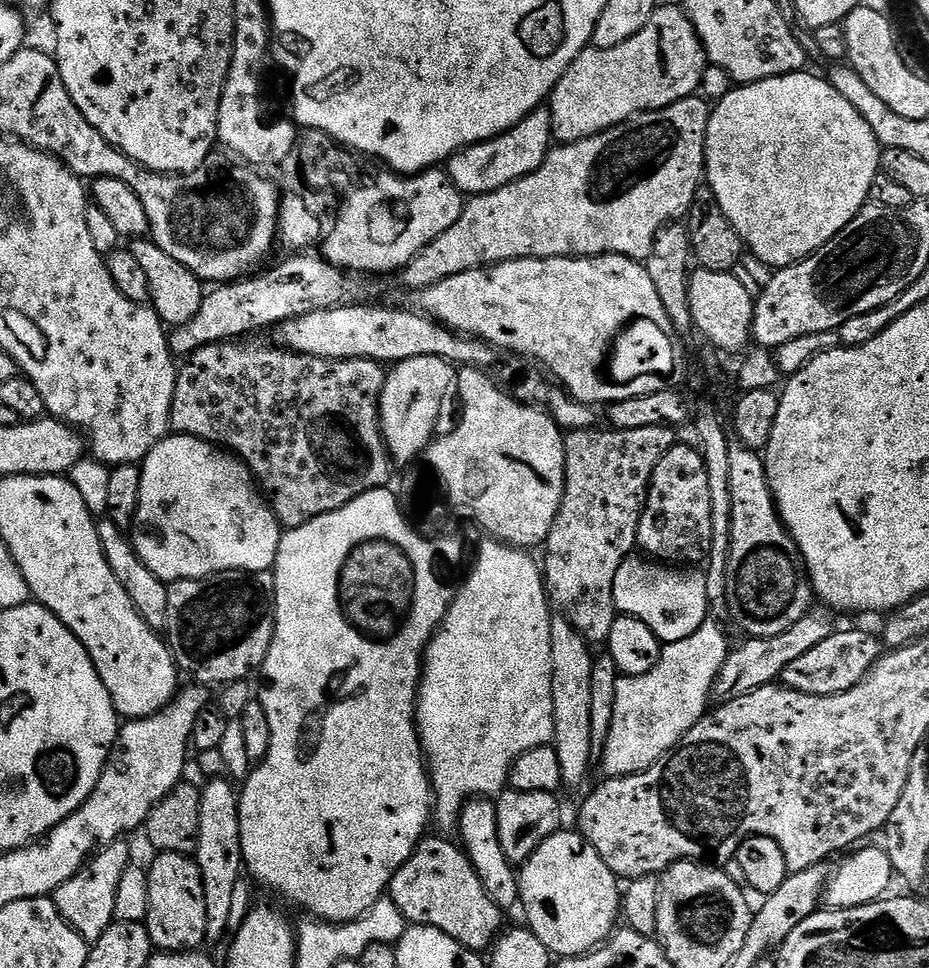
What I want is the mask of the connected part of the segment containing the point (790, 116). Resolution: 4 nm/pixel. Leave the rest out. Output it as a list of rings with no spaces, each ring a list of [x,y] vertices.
[[[808,70],[787,73],[785,76],[766,78],[762,81],[754,81],[752,84],[741,84],[733,87],[721,100],[715,101],[708,117],[708,129],[706,130],[706,146],[704,147],[704,166],[706,169],[706,184],[712,187],[711,195],[714,197],[716,207],[727,220],[738,230],[738,234],[744,239],[747,251],[753,252],[764,264],[769,264],[769,269],[779,270],[789,268],[797,264],[810,254],[818,251],[823,244],[830,242],[830,238],[838,235],[852,219],[855,218],[864,205],[869,203],[872,195],[872,183],[882,172],[882,149],[874,136],[874,130],[866,124],[866,118],[834,90],[834,86],[828,83],[823,75],[811,76]]]

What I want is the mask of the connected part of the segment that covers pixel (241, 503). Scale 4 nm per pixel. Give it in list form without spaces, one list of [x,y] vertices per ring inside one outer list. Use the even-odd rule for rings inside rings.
[[[169,434],[150,450],[140,468],[142,486],[130,539],[142,562],[160,580],[204,580],[219,572],[266,572],[276,567],[282,525],[239,456],[196,436]]]

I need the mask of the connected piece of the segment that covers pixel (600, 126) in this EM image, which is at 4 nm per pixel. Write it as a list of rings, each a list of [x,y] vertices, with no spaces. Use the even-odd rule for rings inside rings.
[[[672,4],[657,7],[656,13],[634,34],[634,38],[626,38],[622,46],[613,48],[593,48],[591,46],[578,54],[578,58],[562,74],[550,97],[552,114],[552,134],[561,144],[573,144],[579,140],[590,138],[594,134],[602,134],[614,126],[624,124],[643,112],[662,110],[674,102],[700,92],[700,83],[709,59],[704,52],[703,42],[696,33],[691,18],[683,7]]]

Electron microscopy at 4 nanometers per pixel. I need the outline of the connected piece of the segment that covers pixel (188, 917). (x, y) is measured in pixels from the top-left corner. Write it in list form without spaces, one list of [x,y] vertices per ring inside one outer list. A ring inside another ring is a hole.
[[[162,852],[153,855],[152,864],[147,865],[150,882],[150,910],[146,927],[152,939],[153,949],[161,952],[191,952],[208,940],[206,930],[206,890],[202,890],[202,874],[191,855],[183,856],[177,852]]]

